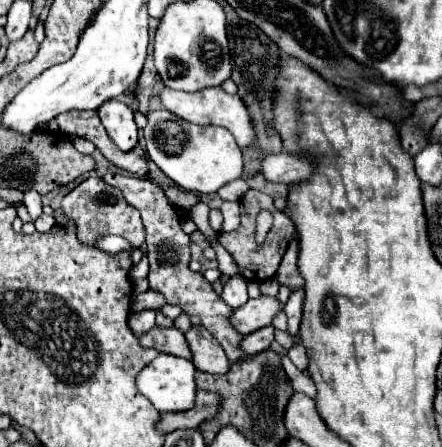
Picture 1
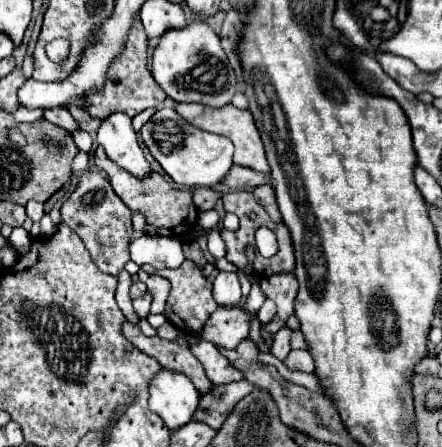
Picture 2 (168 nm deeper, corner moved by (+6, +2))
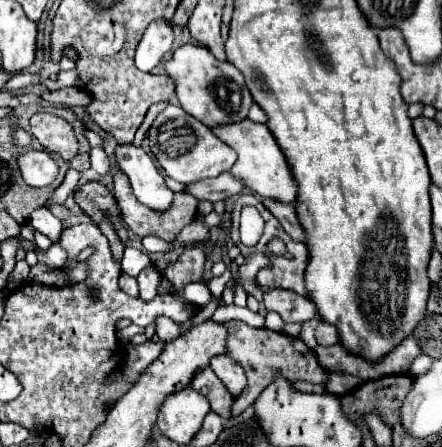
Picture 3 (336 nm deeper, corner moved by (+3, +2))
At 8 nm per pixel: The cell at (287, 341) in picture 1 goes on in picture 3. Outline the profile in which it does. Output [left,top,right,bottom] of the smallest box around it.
[315,322,339,346]

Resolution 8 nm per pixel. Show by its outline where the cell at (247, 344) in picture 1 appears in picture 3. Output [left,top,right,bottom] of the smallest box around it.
[263,290,317,322]

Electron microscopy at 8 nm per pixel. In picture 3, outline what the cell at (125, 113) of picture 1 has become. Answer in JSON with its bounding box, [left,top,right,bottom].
[115,144,173,210]

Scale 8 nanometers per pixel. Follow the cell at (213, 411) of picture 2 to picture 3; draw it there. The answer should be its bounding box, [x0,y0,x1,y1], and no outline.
[227,320,327,416]

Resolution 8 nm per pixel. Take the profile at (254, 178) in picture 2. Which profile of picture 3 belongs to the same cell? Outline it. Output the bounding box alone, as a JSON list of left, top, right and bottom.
[187,172,245,202]

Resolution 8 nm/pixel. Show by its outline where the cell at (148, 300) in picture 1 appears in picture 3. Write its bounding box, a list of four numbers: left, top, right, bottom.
[119,274,139,298]

